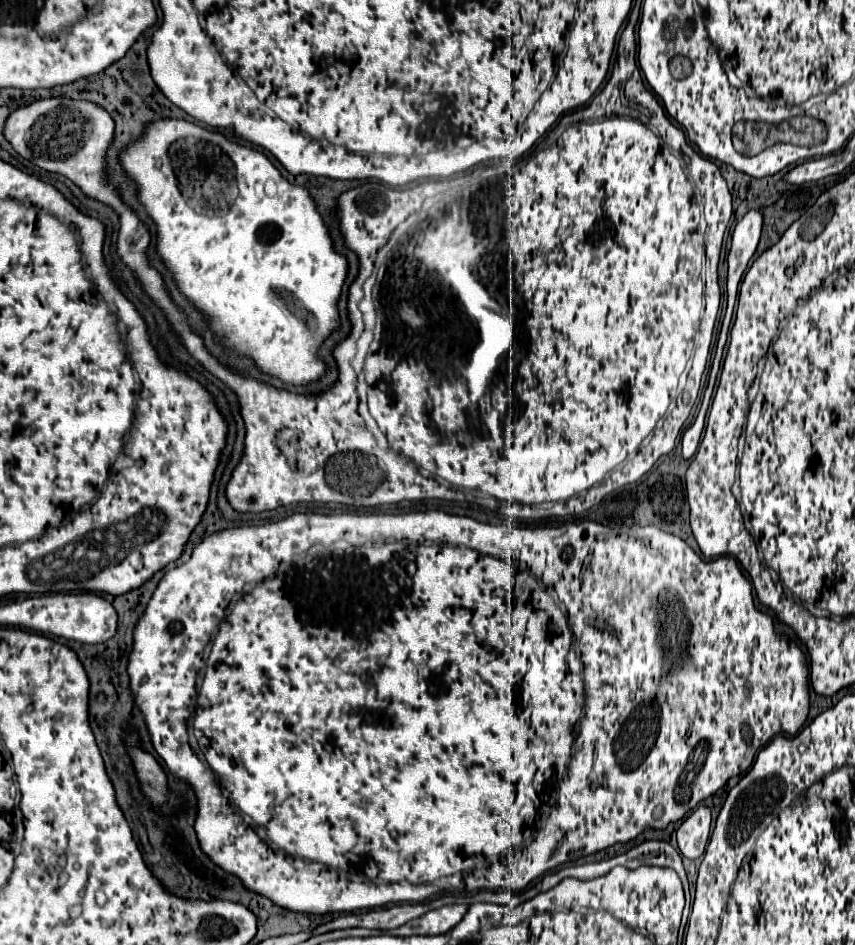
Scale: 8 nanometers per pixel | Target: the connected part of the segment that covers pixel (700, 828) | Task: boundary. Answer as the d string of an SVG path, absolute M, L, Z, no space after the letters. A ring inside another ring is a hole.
M698 806L678 828L678 850L682 856L696 860L704 854L710 836L710 810Z

